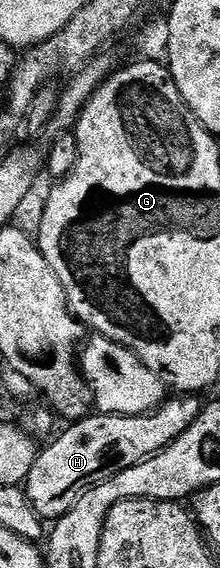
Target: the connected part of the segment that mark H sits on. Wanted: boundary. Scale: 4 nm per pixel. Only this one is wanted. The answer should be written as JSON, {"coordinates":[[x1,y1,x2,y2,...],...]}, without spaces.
{"coordinates":[[177,395,172,399,173,405,162,404,151,413,134,417,92,415,82,421,74,420,70,429,63,430,61,434,58,432,52,438,54,441,38,452,23,482,31,507,35,507,42,519,52,523,92,485,111,479,111,475,119,475,119,471,127,471,127,467,135,467,135,463,146,461,167,448,175,438,183,435,183,431,187,431,187,427,191,427,191,423,195,423,195,419,199,419,203,408,202,398,197,395]]}

